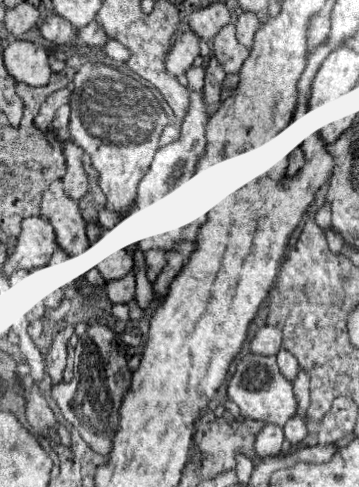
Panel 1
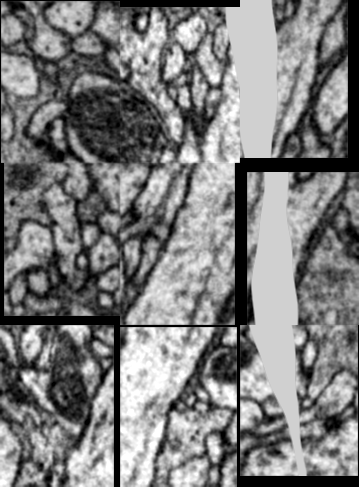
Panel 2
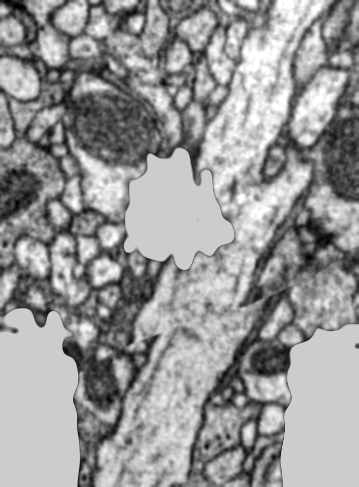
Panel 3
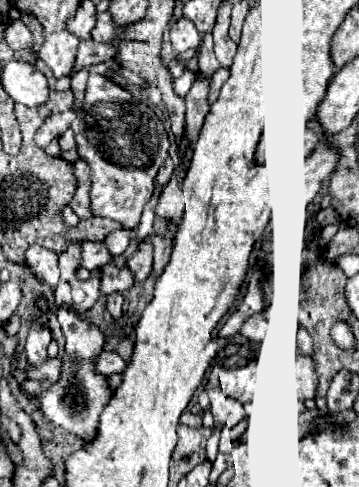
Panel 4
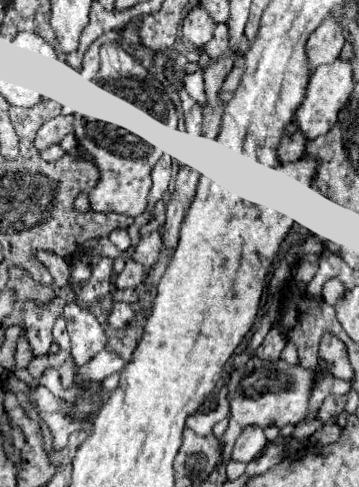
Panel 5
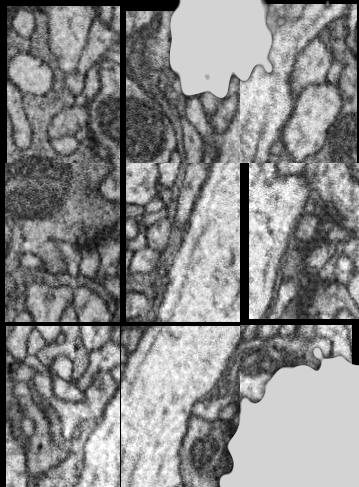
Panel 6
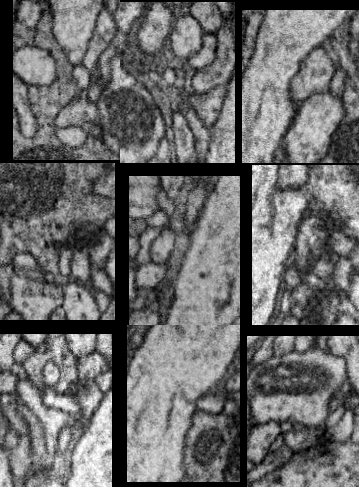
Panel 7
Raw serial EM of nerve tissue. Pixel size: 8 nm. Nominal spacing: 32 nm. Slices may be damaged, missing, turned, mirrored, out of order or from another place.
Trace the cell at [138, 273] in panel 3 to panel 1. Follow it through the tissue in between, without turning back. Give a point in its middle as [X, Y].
[156, 259]

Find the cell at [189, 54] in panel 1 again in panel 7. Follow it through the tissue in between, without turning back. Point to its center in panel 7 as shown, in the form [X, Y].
[187, 39]

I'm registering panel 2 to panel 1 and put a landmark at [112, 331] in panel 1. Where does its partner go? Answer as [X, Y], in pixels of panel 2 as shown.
[89, 329]

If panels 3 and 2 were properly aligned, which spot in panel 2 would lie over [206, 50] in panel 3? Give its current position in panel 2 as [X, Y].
[197, 51]

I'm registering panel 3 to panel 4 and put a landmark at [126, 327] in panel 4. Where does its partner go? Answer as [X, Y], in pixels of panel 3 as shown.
[122, 321]

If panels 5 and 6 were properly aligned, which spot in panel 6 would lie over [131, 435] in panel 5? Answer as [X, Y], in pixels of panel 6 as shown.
[136, 427]

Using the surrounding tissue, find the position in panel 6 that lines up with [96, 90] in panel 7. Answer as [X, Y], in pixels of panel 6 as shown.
[89, 98]

